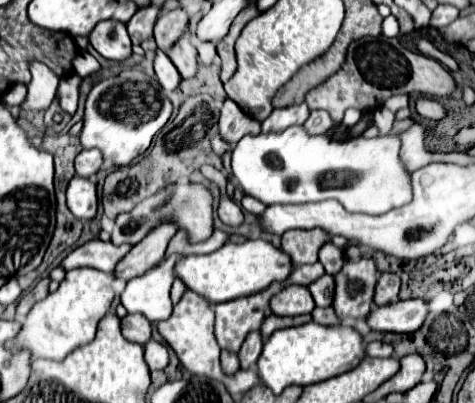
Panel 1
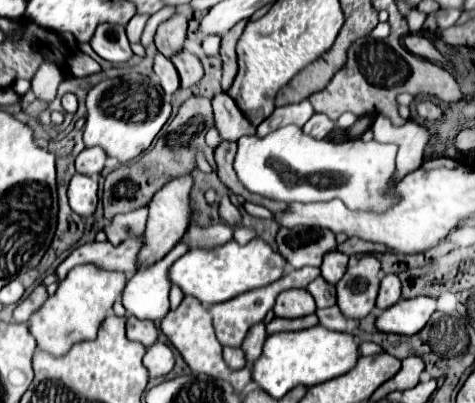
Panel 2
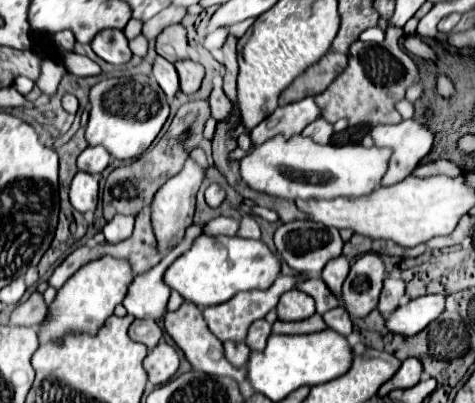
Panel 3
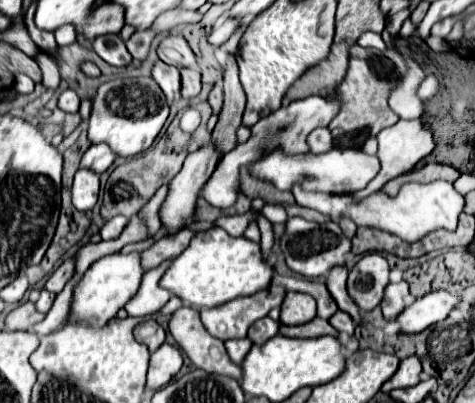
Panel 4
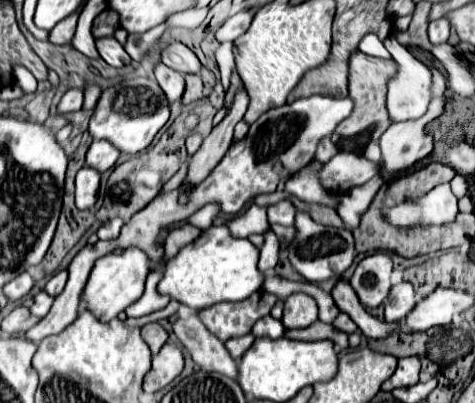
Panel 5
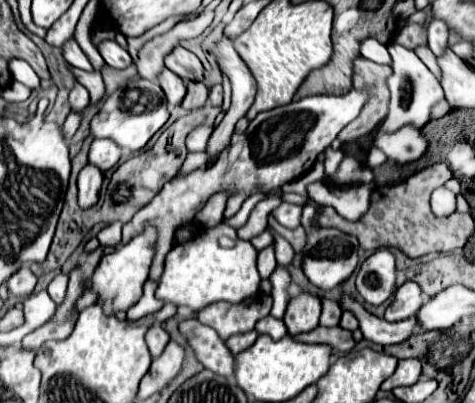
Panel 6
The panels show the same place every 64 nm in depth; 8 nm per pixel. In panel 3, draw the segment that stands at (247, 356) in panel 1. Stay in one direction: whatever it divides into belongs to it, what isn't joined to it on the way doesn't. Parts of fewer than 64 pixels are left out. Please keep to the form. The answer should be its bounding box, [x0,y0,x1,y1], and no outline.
[246,320,272,352]

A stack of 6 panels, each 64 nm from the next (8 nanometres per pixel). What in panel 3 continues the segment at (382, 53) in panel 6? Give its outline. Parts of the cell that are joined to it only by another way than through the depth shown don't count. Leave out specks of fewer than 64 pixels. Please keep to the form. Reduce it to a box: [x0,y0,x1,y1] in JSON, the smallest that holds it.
[360,26,384,44]

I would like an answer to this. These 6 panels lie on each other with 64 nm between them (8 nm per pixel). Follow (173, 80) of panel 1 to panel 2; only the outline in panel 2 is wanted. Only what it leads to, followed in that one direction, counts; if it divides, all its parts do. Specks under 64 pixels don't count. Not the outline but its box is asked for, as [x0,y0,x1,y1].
[154,52,180,94]

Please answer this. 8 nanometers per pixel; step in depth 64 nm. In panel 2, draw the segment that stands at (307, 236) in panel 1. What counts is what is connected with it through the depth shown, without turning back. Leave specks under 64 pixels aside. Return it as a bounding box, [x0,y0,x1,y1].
[276,228,336,268]

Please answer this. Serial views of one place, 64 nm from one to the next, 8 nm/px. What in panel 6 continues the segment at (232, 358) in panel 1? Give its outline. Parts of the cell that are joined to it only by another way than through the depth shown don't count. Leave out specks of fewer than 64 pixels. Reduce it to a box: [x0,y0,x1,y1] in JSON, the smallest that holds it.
[226,330,258,356]

